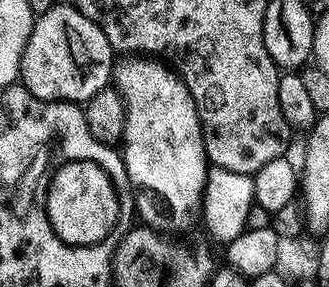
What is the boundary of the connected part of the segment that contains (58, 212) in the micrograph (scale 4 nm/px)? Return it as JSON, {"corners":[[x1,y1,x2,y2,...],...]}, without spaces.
{"corners":[[76,163,76,167,57,170,51,176,50,181,54,185,52,197,50,197,50,221,54,230,60,235,60,239,68,241,88,241,88,247,100,247,116,233,108,233,117,225,122,225,120,213,116,213,116,191,111,174,100,167,88,167,88,163]]}

